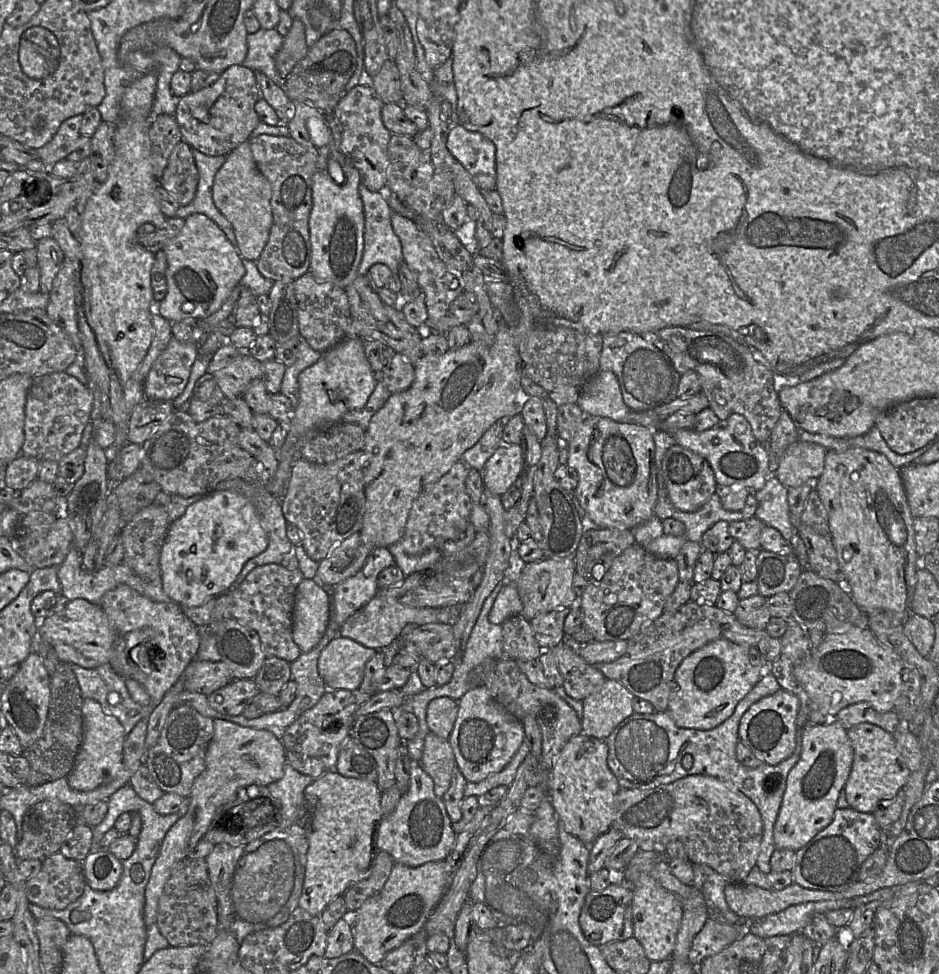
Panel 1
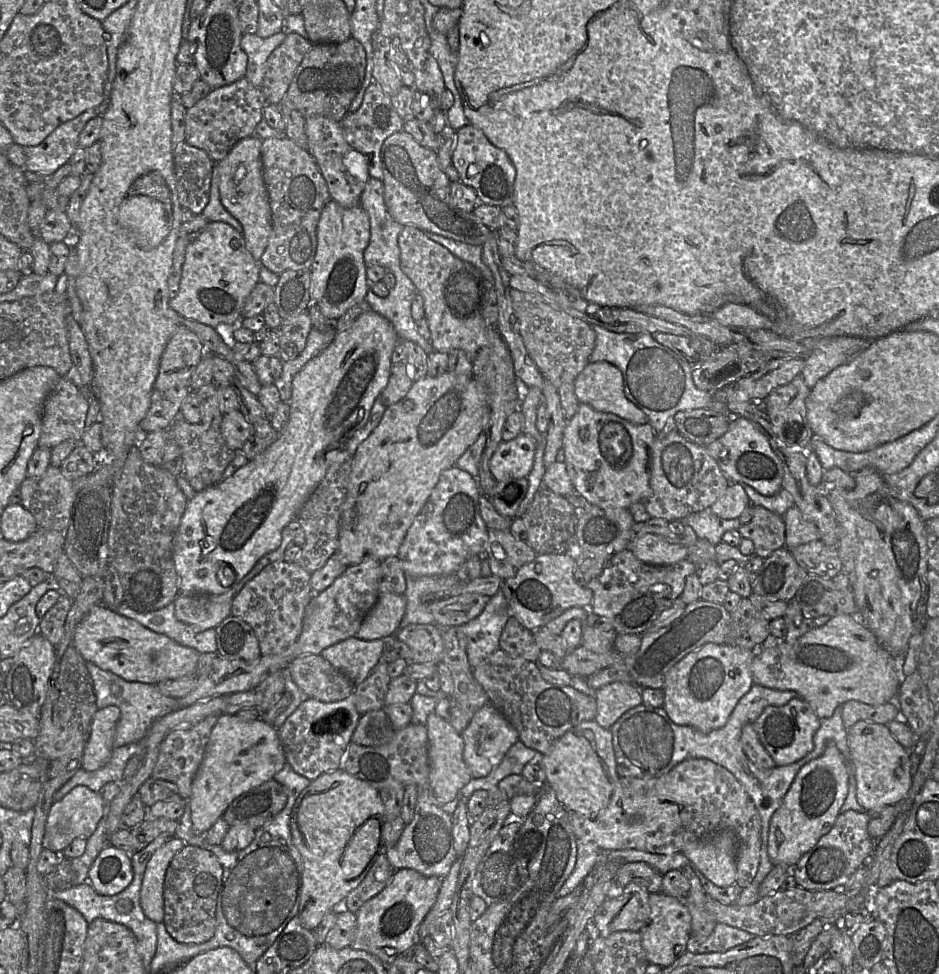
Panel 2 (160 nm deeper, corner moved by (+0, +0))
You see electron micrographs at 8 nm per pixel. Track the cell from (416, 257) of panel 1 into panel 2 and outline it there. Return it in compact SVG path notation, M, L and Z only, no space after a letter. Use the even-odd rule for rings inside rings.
M404 226L398 243L401 269L424 299L430 343L434 350L445 353L463 350L474 359L475 354L487 344L488 331L496 328L487 325L484 319L484 308L492 295L494 278L490 281L478 268L454 256L417 227Z

